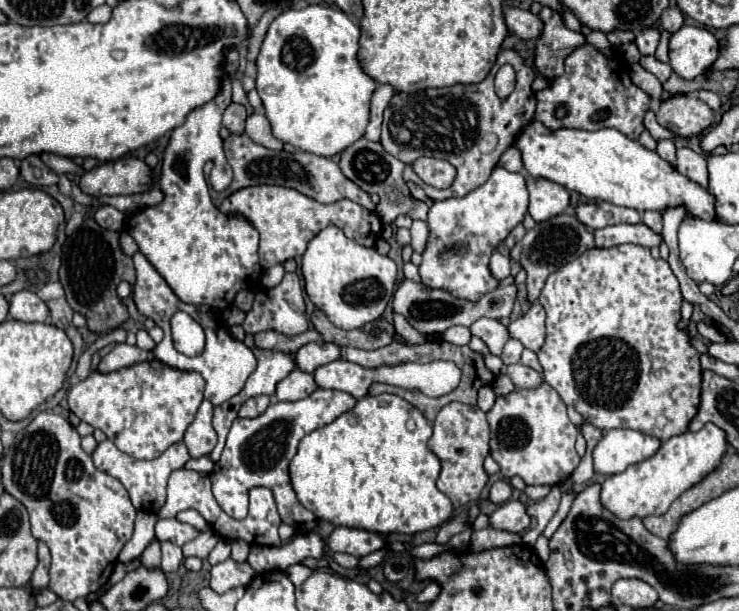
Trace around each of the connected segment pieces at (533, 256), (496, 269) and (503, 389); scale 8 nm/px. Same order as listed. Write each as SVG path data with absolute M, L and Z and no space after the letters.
M563 212L559 216L553 216L551 220L539 222L533 230L529 230L525 234L525 238L521 242L517 242L515 248L511 250L511 258L519 260L521 266L527 270L527 300L535 302L541 294L545 278L551 272L555 272L557 268L565 266L567 258L569 258L569 262L573 262L577 256L581 256L589 248L595 248L595 236L571 212Z
M499 250L491 256L491 272L493 272L499 280L503 280L503 278L509 276L509 264L511 264L511 258L509 258L507 254L499 252Z
M499 376L493 384L493 390L495 390L497 396L507 396L509 392L515 390L515 384L509 380L509 376Z

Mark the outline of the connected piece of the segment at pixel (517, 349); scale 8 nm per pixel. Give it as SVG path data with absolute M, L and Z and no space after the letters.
M509 340L503 348L503 354L501 354L501 360L509 366L509 364L517 364L521 360L521 352L523 352L523 344L519 340Z

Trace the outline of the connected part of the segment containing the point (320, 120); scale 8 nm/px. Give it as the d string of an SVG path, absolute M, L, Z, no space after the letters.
M311 4L301 10L287 10L279 14L265 36L257 58L257 92L265 106L265 116L271 122L273 136L289 142L299 150L317 156L335 156L363 138L369 124L369 100L377 82L365 74L359 62L359 24L343 10Z

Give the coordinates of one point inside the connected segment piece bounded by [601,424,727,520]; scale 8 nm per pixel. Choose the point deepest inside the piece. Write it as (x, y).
(646, 489)

